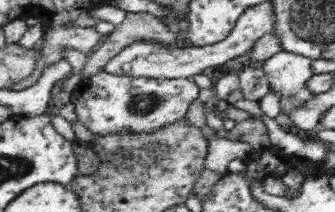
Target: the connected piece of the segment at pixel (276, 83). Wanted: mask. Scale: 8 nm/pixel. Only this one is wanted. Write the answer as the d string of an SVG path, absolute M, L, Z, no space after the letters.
M283 50L264 61L262 68L270 90L280 97L280 113L289 115L295 107L315 97L307 90L307 81L314 75L311 63L311 58Z

